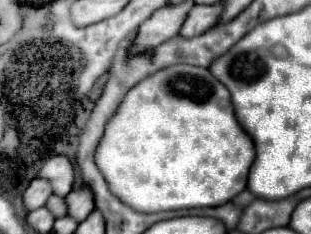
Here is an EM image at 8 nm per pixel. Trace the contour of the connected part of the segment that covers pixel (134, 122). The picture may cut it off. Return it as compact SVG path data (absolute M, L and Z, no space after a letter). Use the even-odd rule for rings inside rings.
M171 65L135 85L107 123L95 153L97 167L105 175L109 189L123 203L143 213L225 205L247 187L253 159L255 143L235 117L229 89L209 69L195 65Z

